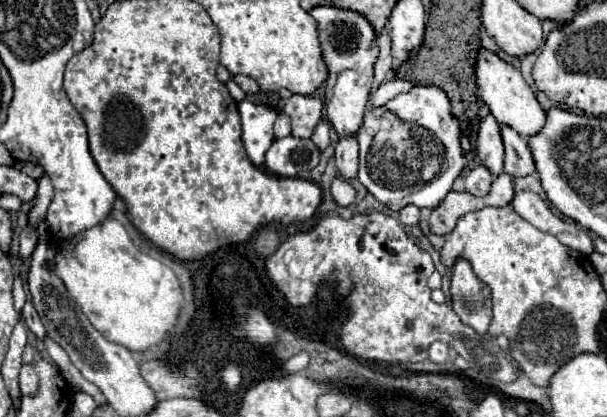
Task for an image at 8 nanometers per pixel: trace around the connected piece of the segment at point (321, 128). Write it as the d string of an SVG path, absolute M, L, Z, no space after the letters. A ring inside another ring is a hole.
M320 122L312 134L312 142L320 148L320 150L326 150L330 146L330 136L328 136L328 124L326 122Z

